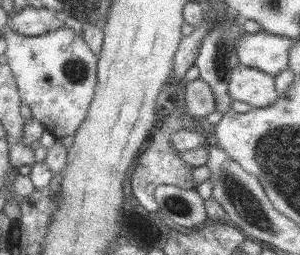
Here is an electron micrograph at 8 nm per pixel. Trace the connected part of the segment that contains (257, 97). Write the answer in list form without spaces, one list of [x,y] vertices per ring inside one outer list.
[[[240,64],[231,69],[227,92],[232,101],[247,103],[252,109],[268,107],[278,96],[272,76]]]

